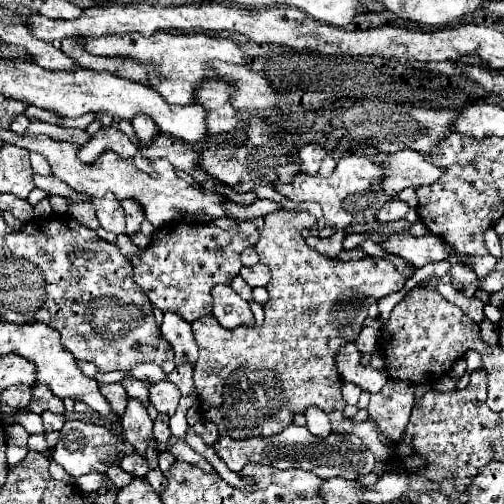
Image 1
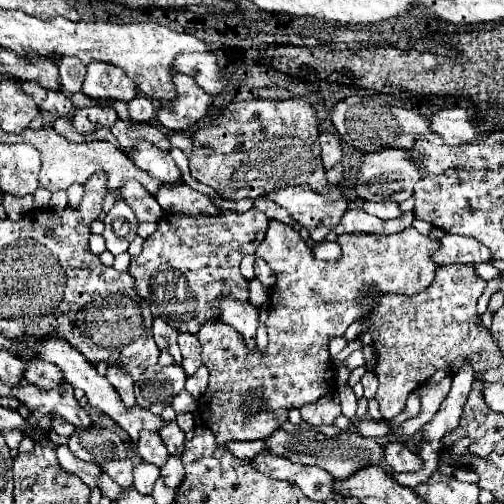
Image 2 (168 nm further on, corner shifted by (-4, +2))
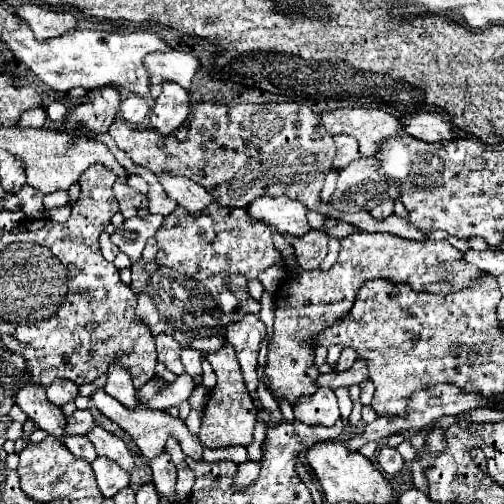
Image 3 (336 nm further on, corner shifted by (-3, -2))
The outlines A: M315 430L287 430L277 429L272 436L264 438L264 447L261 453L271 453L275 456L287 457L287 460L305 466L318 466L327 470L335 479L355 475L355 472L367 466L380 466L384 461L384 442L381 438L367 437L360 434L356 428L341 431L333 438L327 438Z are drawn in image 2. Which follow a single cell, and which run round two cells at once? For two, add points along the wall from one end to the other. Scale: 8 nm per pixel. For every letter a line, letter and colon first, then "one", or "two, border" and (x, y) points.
A: one

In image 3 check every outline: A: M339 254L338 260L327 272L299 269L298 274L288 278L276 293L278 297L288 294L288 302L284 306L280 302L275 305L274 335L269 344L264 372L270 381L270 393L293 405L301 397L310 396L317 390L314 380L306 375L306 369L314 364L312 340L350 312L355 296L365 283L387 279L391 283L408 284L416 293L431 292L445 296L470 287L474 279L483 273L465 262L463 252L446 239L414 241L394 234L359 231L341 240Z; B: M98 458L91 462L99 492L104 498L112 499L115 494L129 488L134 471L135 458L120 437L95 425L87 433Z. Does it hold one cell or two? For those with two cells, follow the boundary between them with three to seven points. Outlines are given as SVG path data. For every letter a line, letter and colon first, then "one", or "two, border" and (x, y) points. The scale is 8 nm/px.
A: one
B: two, border (98, 457), (105, 456), (113, 459), (130, 475)

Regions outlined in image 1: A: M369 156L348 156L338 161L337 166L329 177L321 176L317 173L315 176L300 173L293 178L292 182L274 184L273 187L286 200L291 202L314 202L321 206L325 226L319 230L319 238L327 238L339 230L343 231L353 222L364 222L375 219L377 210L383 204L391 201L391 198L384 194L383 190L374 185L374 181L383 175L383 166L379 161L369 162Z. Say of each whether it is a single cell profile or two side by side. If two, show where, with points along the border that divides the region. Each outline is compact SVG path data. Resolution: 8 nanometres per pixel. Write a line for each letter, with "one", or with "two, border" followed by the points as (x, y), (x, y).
A: one

